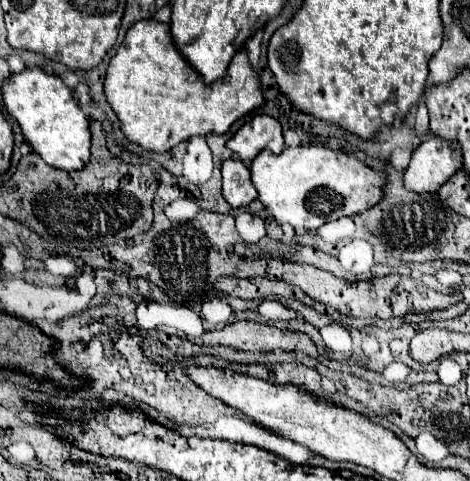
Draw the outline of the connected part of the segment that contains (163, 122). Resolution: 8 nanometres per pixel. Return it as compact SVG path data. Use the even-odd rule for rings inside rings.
M156 18L150 20L140 20L132 24L128 30L124 42L120 44L116 56L108 64L106 72L106 82L104 82L104 92L118 114L122 122L122 130L128 140L140 144L146 150L152 152L168 152L176 144L190 140L192 136L198 134L226 134L228 128L254 108L260 108L264 104L262 88L260 88L260 76L256 70L250 66L246 48L242 46L236 56L232 58L226 74L220 80L214 80L212 84L206 84L202 76L184 60L184 56L178 52L174 46L172 34L170 34L170 24L158 22Z

